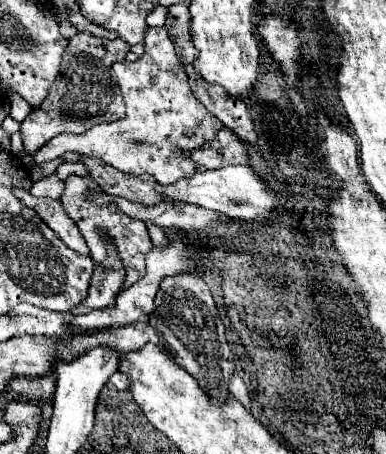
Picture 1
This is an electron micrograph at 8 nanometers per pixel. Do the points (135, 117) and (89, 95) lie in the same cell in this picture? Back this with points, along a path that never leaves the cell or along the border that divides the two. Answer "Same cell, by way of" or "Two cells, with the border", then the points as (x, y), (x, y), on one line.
Two cells, with the border (78, 134), (85, 133), (94, 125), (113, 123), (124, 117), (125, 101), (123, 100), (118, 82), (115, 80), (115, 75), (111, 72), (114, 63)

